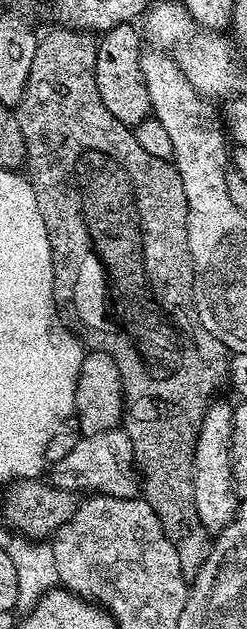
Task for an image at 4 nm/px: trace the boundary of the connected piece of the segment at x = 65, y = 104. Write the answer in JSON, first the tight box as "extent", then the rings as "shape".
{"extent":[17,26,229,581],"shape":[[[56,26],[45,38],[39,40],[37,54],[33,58],[33,66],[29,74],[29,82],[25,86],[25,94],[17,105],[17,115],[21,134],[25,134],[25,150],[27,162],[26,175],[33,194],[37,198],[37,210],[41,210],[41,219],[45,222],[45,230],[49,234],[51,247],[51,265],[55,279],[55,299],[60,305],[71,304],[75,312],[62,313],[61,320],[70,328],[80,341],[92,352],[104,352],[117,362],[117,370],[121,374],[123,394],[125,397],[125,411],[121,421],[122,431],[127,433],[133,446],[137,471],[141,477],[142,499],[153,506],[159,515],[161,530],[165,530],[165,538],[173,542],[177,550],[177,562],[181,562],[181,570],[187,581],[194,580],[195,576],[205,566],[205,558],[209,558],[213,543],[212,533],[201,526],[201,518],[197,515],[195,505],[195,491],[193,490],[193,458],[195,456],[195,433],[201,426],[203,415],[207,412],[209,401],[229,376],[229,353],[225,345],[201,322],[195,313],[193,302],[193,274],[195,267],[191,261],[189,250],[189,234],[187,233],[187,199],[185,186],[181,186],[181,174],[175,169],[171,160],[153,158],[138,144],[134,131],[125,127],[109,110],[105,110],[105,102],[101,102],[101,94],[97,94],[97,50],[99,49],[96,37],[89,32],[79,32],[76,28]]]}

